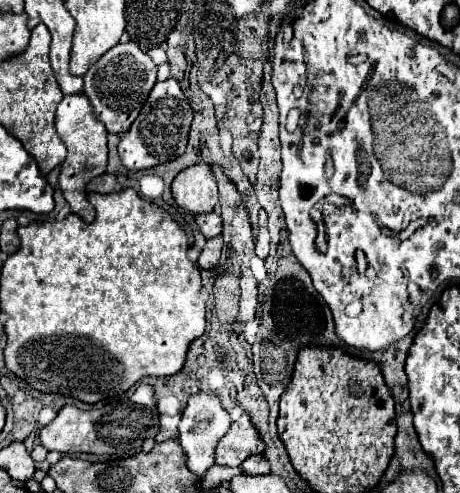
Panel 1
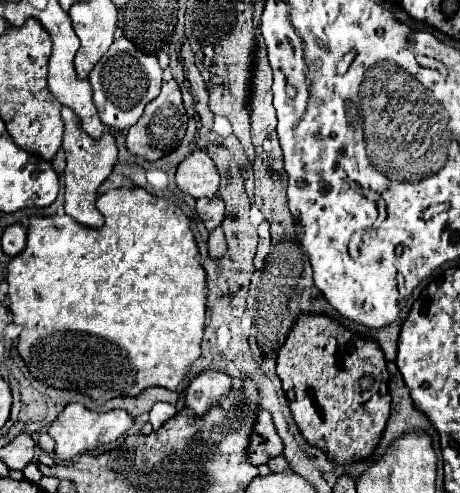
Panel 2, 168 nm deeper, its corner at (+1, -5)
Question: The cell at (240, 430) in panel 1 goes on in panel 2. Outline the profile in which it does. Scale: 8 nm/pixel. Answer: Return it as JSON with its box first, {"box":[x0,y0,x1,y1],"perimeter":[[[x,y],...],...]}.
{"box":[247,410,283,466],"perimeter":[[[261,410],[255,418],[255,424],[249,436],[247,460],[259,466],[259,464],[265,464],[269,458],[279,456],[281,452],[283,452],[283,442],[275,432],[271,414],[267,410]]]}

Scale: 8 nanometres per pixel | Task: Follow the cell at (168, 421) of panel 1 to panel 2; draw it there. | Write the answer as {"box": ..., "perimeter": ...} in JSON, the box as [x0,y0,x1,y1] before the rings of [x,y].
{"box":[149,402,177,432],"perimeter":[[[159,402],[159,404],[155,404],[153,408],[151,408],[151,418],[149,418],[149,422],[151,422],[151,426],[153,426],[153,430],[157,432],[167,420],[171,420],[175,414],[177,414],[177,408],[175,406],[171,406],[171,404],[163,404],[163,402]]]}

